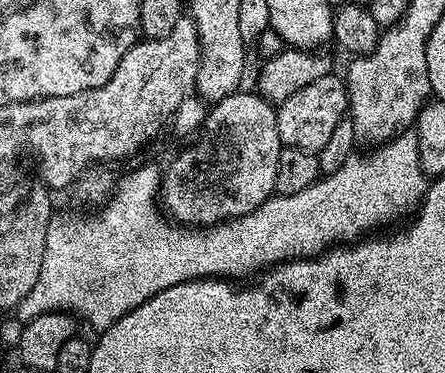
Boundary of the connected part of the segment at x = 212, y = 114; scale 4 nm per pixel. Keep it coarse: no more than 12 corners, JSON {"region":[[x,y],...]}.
{"region":[[231,94],[168,167],[158,201],[207,228],[276,194],[276,106]]}

